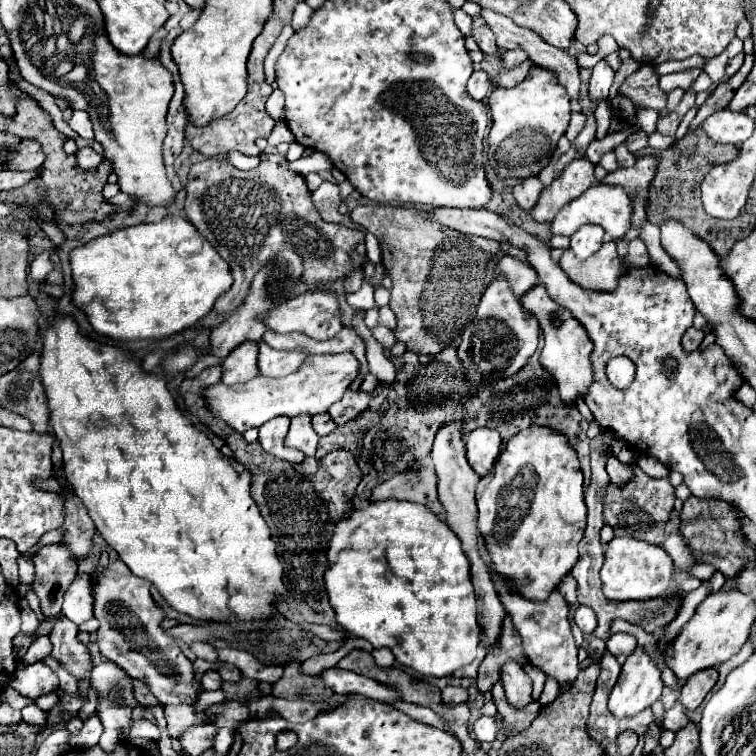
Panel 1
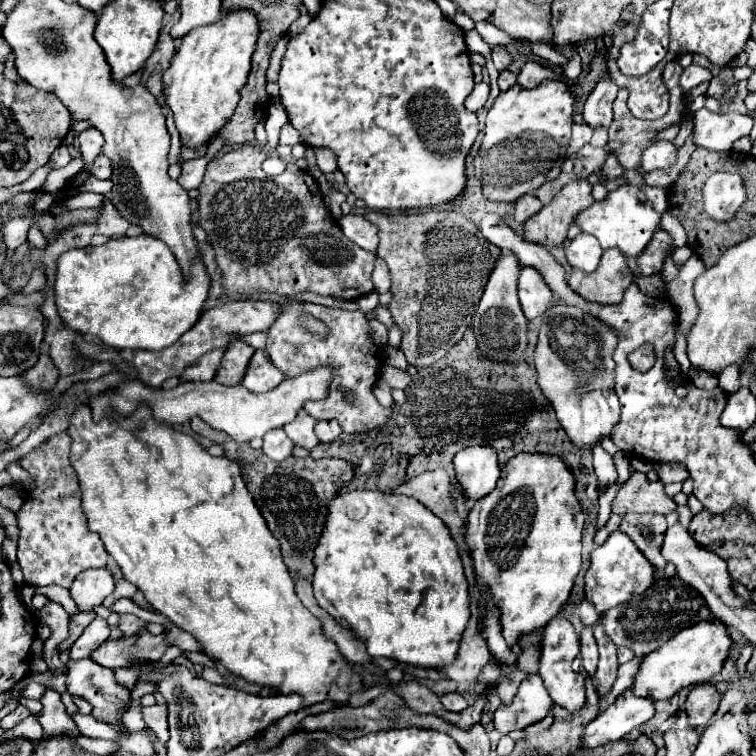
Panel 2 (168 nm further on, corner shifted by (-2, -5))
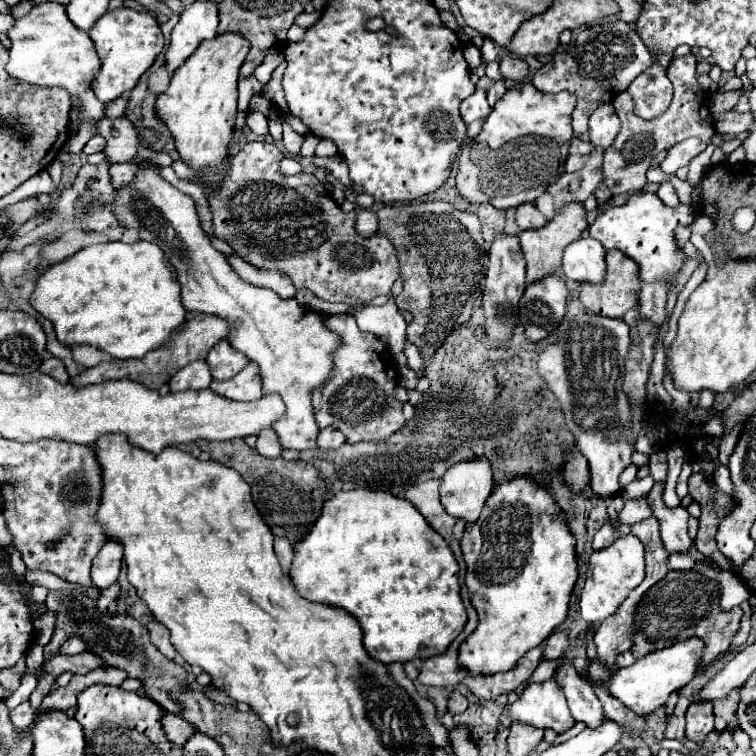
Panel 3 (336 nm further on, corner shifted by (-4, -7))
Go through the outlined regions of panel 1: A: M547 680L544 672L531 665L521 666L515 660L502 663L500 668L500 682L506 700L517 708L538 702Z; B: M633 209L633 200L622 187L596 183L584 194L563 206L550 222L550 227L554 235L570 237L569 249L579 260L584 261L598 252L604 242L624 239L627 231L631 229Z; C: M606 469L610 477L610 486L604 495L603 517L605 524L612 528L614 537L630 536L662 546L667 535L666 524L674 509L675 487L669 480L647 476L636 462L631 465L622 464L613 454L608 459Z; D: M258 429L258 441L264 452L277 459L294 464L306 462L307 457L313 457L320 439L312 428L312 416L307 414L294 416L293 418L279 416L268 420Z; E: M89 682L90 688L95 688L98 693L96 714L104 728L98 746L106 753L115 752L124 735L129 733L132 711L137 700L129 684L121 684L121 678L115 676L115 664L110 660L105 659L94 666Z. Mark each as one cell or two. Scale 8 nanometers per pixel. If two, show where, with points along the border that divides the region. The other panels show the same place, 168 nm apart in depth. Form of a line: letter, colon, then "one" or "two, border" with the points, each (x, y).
A: two, border (524, 667), (523, 670), (531, 681), (531, 699), (533, 701)
B: two, border (569, 236), (581, 225), (594, 223), (603, 230), (602, 239), (604, 241)
C: two, border (631, 464), (634, 478), (622, 488), (610, 486)
D: two, border (290, 418), (285, 443), (297, 448), (306, 458)
E: one

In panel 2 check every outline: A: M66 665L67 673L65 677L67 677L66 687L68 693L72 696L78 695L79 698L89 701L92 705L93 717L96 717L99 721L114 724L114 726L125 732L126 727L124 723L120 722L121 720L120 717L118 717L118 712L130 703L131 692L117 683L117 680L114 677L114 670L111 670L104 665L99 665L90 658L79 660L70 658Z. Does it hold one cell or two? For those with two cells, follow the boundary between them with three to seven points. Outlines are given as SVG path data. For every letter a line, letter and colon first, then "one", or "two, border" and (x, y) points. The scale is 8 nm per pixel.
A: one

